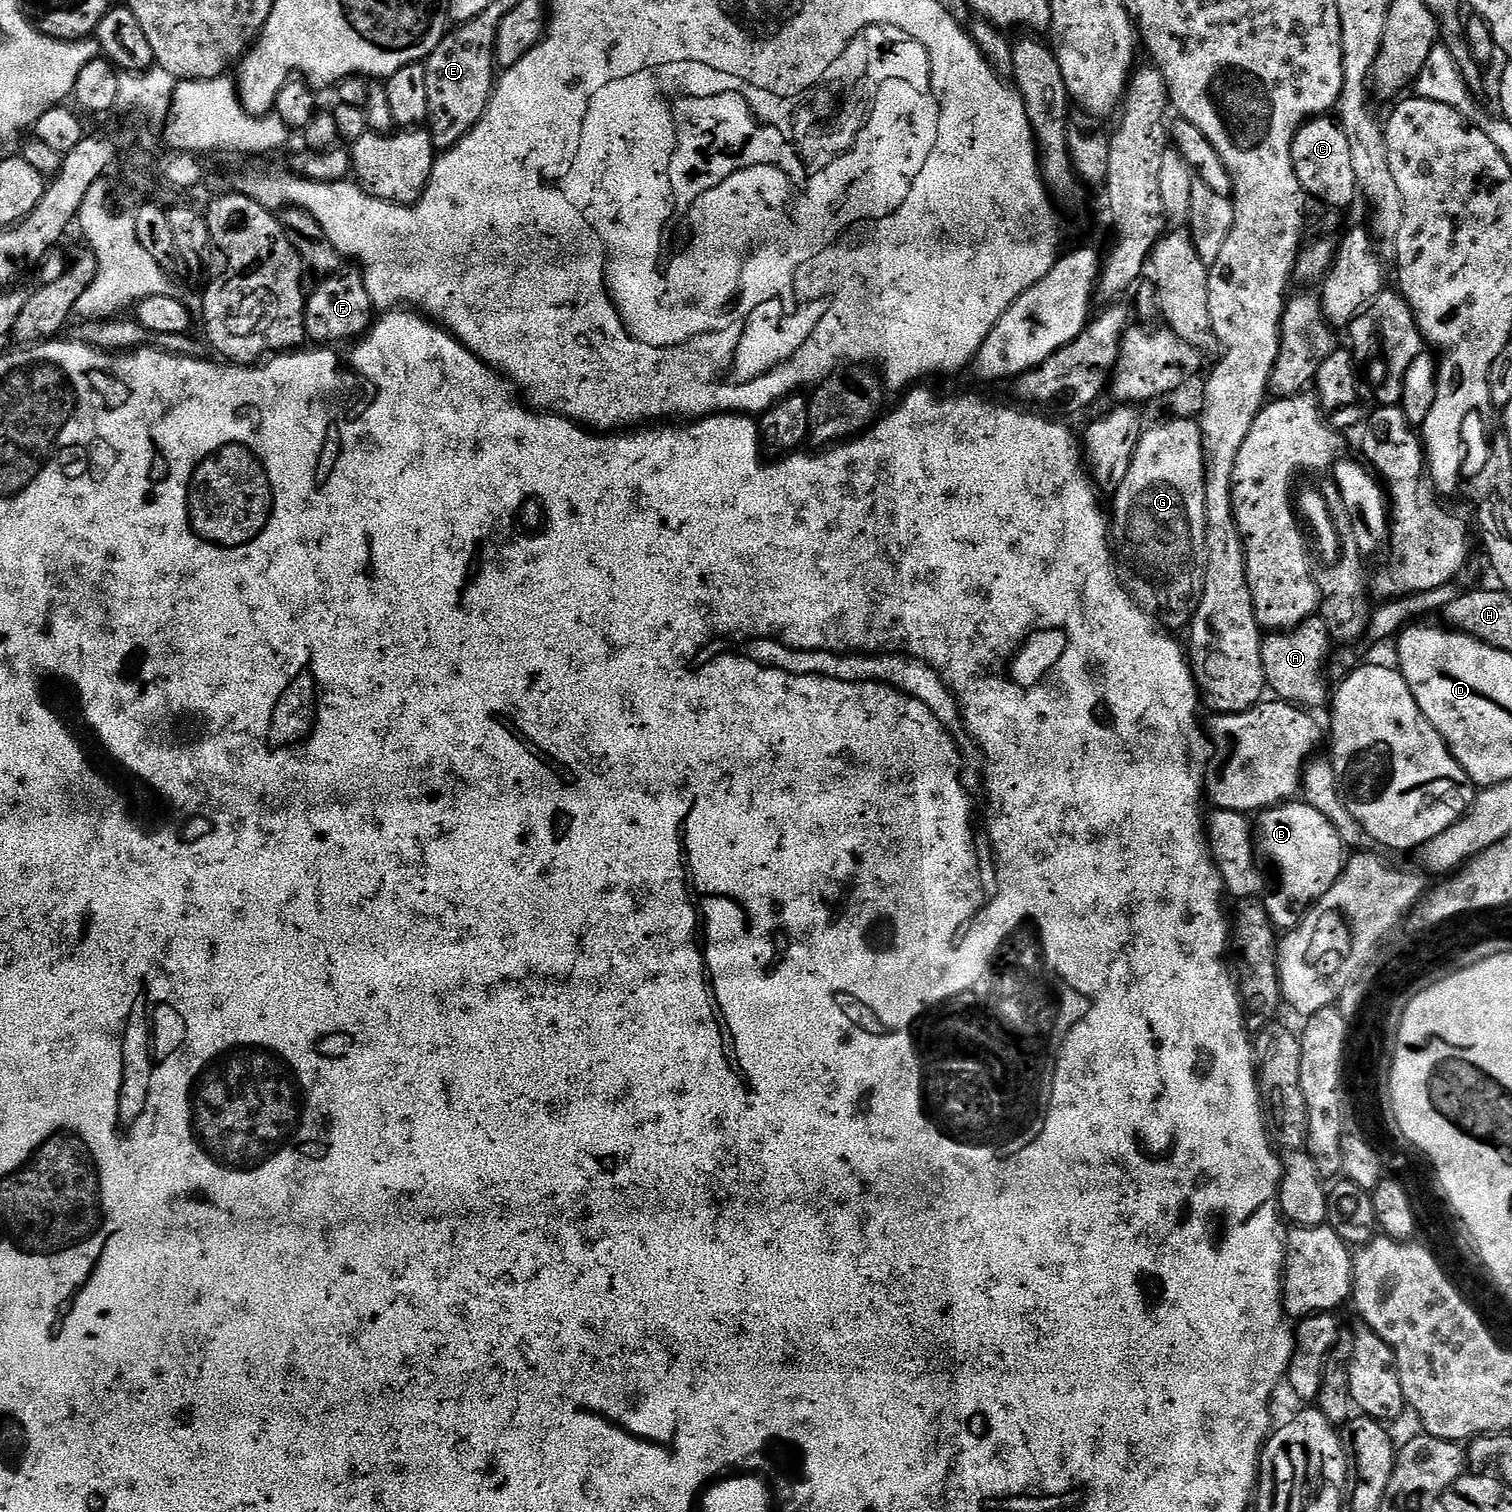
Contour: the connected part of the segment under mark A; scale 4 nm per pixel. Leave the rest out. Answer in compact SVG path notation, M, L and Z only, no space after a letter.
M1311 616L1291 630L1280 630L1268 634L1262 640L1262 670L1265 685L1273 697L1287 700L1305 710L1316 710L1329 703L1330 684L1324 681L1324 663L1334 641L1326 622L1321 616Z

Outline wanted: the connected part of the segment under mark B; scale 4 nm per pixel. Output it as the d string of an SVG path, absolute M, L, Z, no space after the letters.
M1302 800L1285 801L1282 805L1264 809L1259 813L1254 820L1254 847L1257 859L1264 864L1268 862L1269 866L1276 870L1276 892L1280 896L1265 895L1262 903L1268 909L1268 916L1273 925L1280 930L1295 928L1302 919L1301 913L1296 913L1295 904L1308 906L1320 900L1326 894L1326 890L1334 886L1342 871L1340 852L1345 851L1344 843L1338 838L1334 826L1330 826L1330 822L1326 822L1326 818L1318 814L1318 810L1314 810Z

